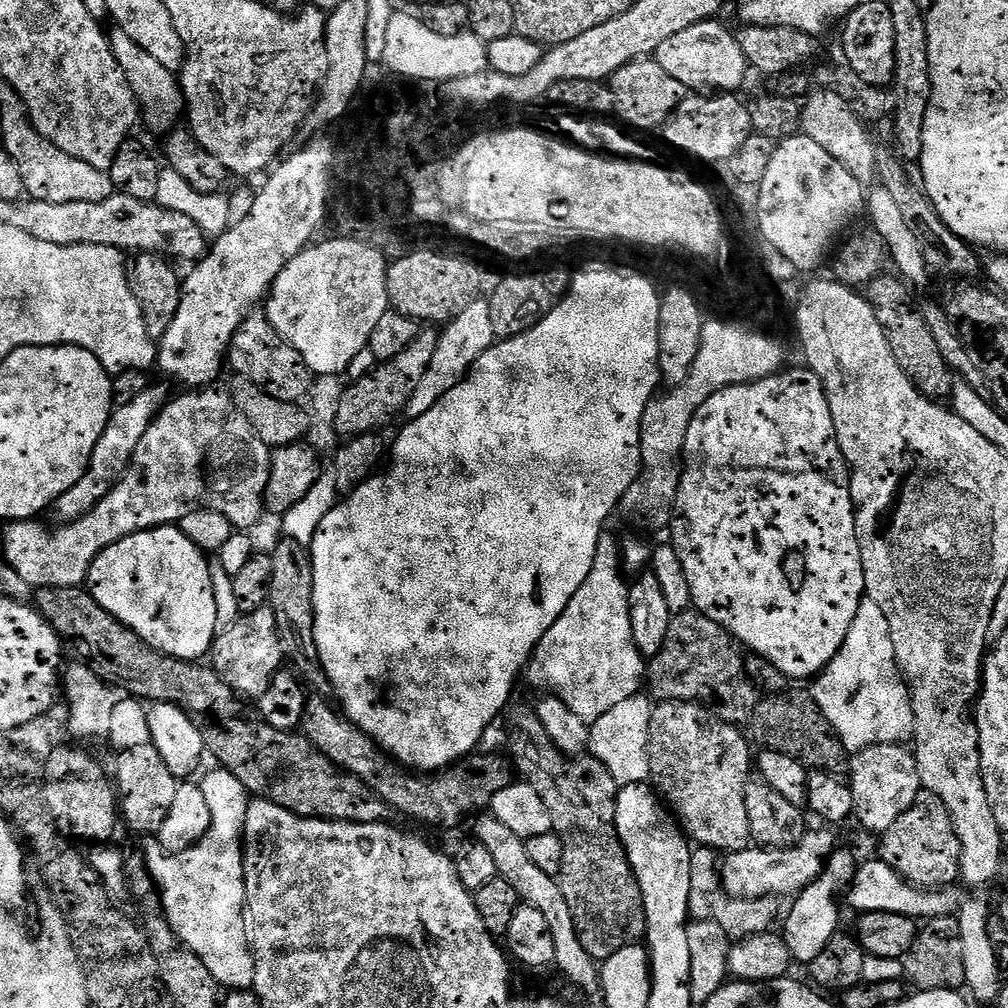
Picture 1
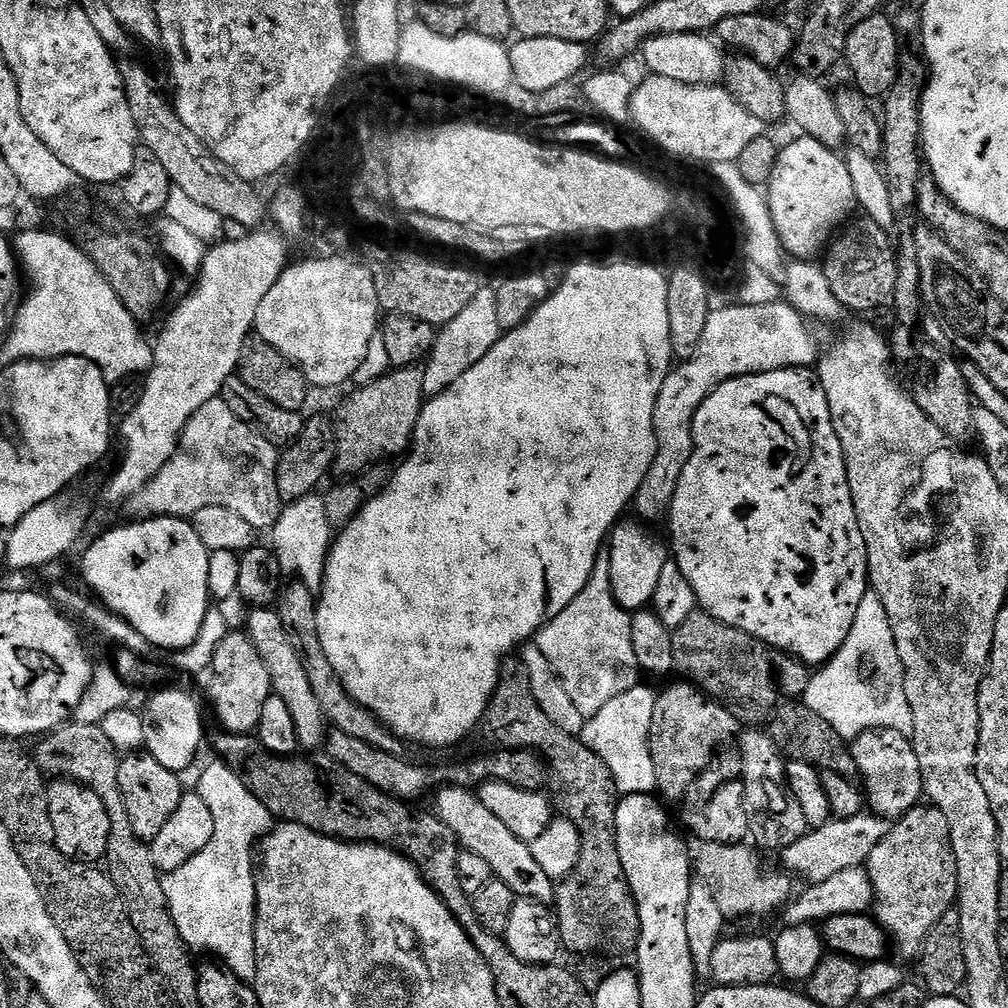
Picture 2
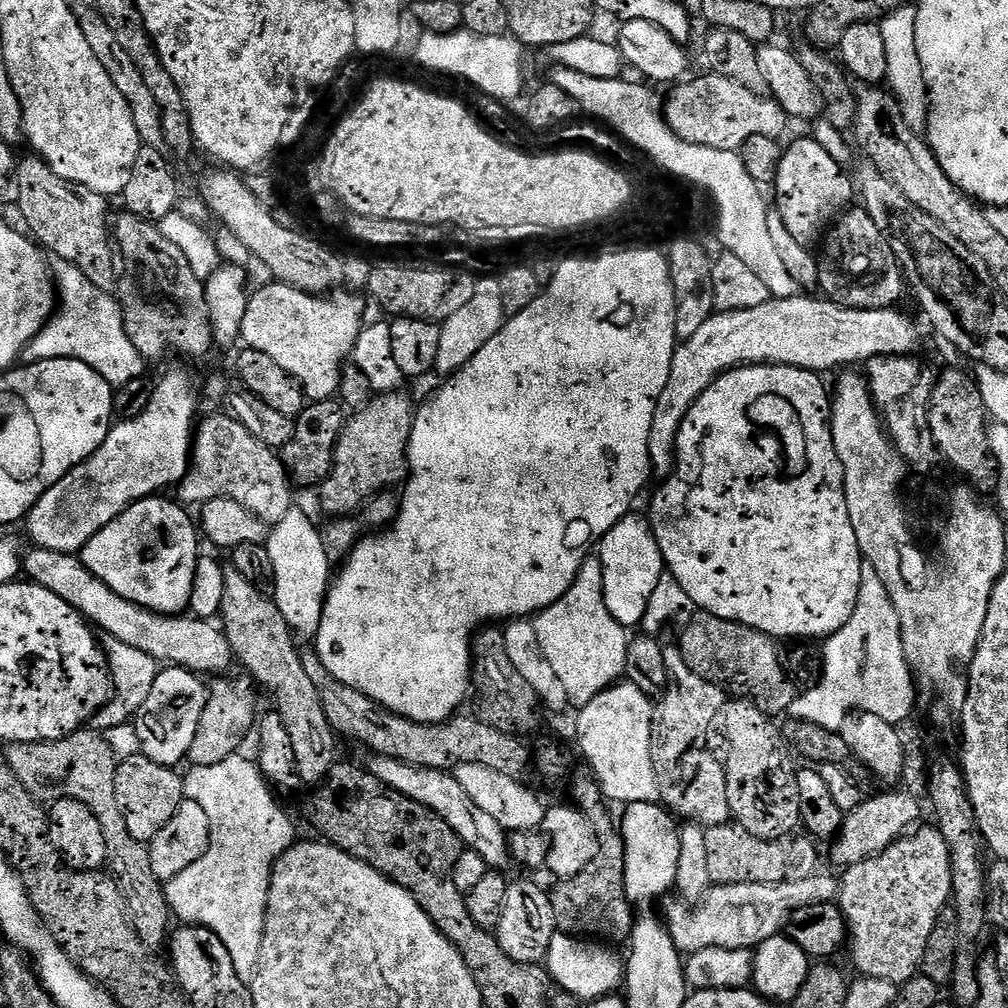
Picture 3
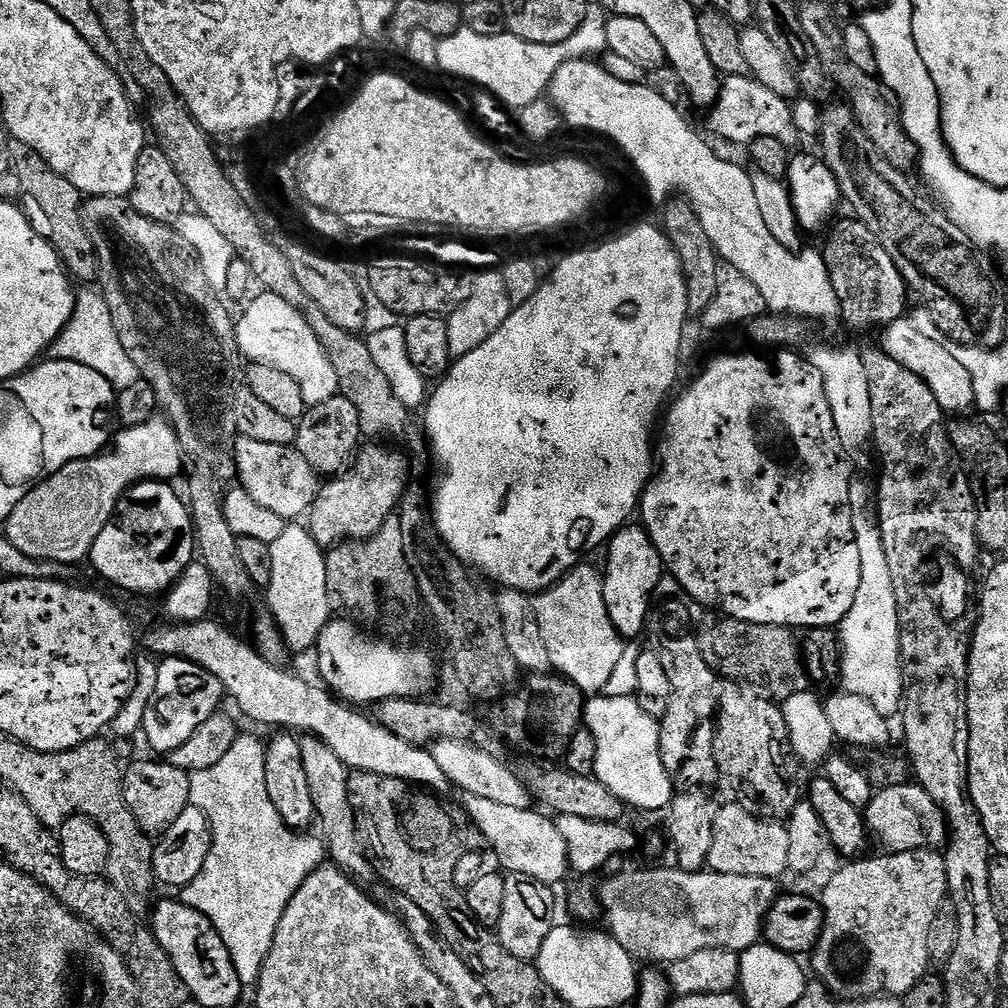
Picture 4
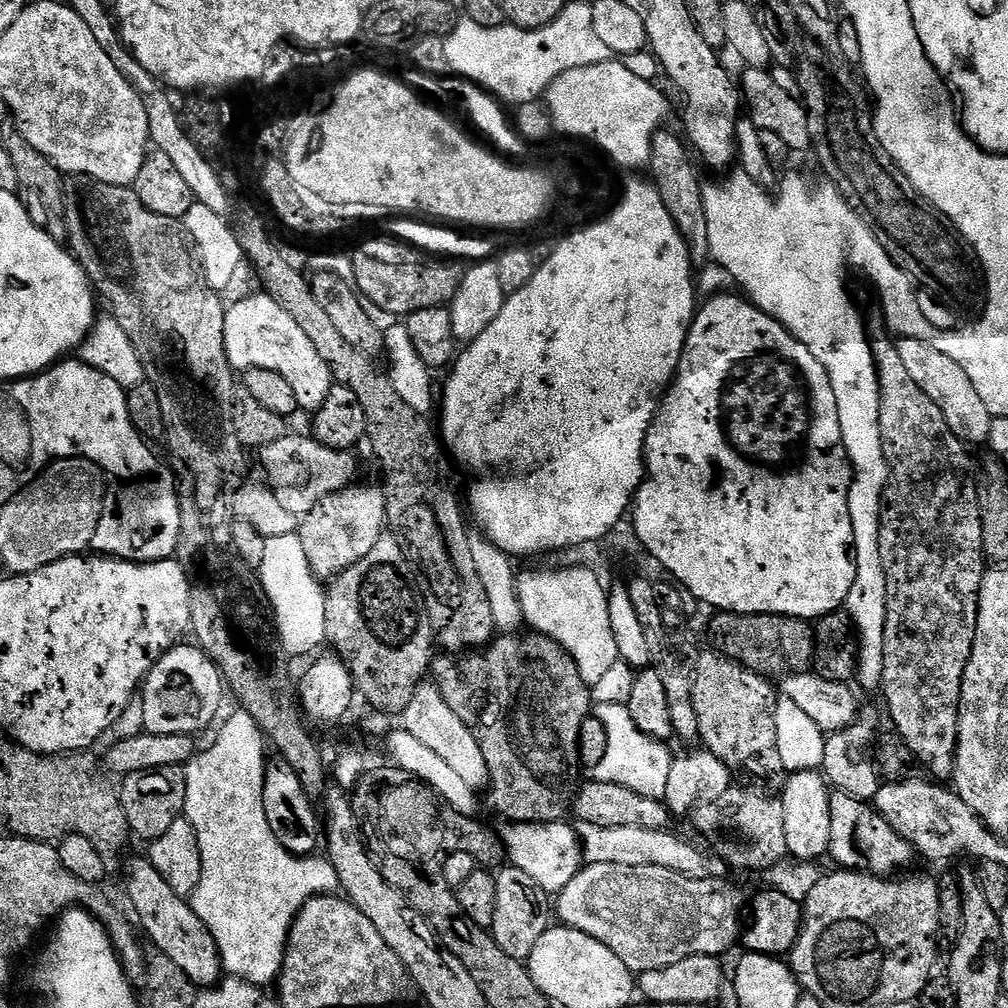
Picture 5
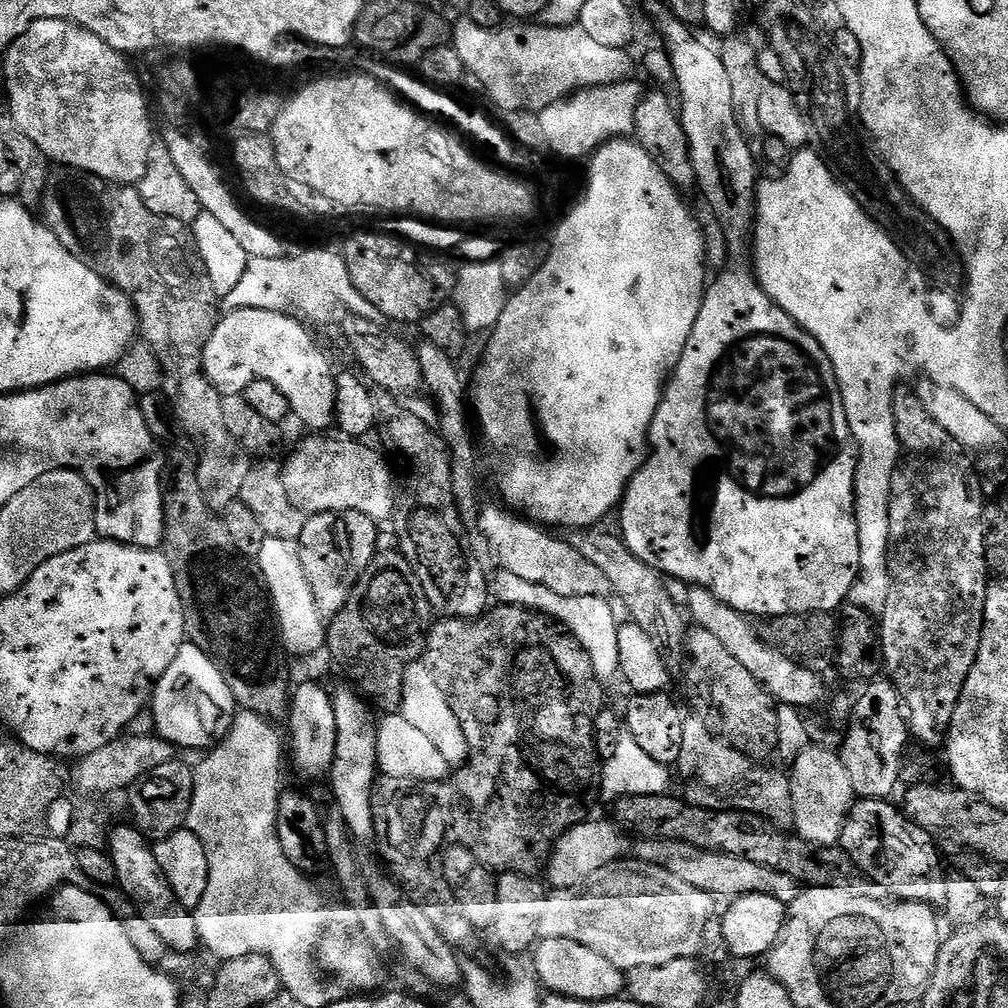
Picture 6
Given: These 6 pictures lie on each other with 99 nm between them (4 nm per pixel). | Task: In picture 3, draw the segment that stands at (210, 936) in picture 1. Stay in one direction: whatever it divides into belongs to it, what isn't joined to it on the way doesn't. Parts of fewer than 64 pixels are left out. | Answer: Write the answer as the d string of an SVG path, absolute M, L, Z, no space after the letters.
M237 754L214 766L192 766L187 770L191 799L199 802L202 810L206 810L206 818L210 818L210 846L206 854L194 862L194 866L186 866L182 874L167 881L168 906L177 921L188 926L208 928L218 934L226 950L230 950L230 958L234 958L234 970L238 970L238 978L242 978L244 984L251 985L258 970L258 954L262 950L272 867L280 861L282 854L286 854L288 848L297 843L296 828L291 818L280 809L279 802L272 797L273 789L264 779L255 759L247 760L244 754Z

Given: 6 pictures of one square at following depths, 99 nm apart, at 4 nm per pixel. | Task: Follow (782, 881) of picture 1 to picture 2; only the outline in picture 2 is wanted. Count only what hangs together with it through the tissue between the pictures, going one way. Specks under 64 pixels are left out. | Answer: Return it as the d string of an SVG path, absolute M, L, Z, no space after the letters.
M861 814L845 820L833 818L826 826L809 830L802 838L798 838L798 842L794 842L794 846L784 849L782 859L785 866L783 867L793 877L801 876L808 884L826 882L826 878L831 878L841 870L867 865L870 850L874 850L874 846L878 846L878 842L886 838L889 827L889 821L871 814Z

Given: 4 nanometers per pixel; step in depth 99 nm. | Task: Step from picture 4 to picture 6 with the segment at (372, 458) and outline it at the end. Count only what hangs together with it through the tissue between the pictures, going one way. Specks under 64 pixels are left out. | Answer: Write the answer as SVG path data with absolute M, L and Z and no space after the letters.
M318 512L305 519L304 529L298 541L302 570L306 570L306 582L310 582L310 590L314 594L314 606L320 611L321 617L331 618L339 614L342 606L350 598L356 579L378 554L376 528L378 528L377 521L357 512Z

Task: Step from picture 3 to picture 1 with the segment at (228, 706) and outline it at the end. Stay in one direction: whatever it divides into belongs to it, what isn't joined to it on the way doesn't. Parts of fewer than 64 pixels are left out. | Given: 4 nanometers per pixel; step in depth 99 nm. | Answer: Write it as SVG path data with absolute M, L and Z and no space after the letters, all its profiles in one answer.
M268 606L247 613L223 629L217 635L210 653L211 667L223 678L226 686L232 688L237 696L252 702L259 701L260 696L266 694L266 686L270 686L274 674L281 671L285 660L284 650L280 646L280 635L276 629L276 619Z

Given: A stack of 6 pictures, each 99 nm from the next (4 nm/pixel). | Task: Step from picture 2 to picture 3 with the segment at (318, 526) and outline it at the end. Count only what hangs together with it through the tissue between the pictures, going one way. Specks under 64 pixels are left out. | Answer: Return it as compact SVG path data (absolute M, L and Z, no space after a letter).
M294 506L278 523L271 525L266 545L270 562L274 562L274 599L282 618L297 637L315 637L322 622L324 602L328 599L330 561L326 546L322 546L321 529L300 509Z

